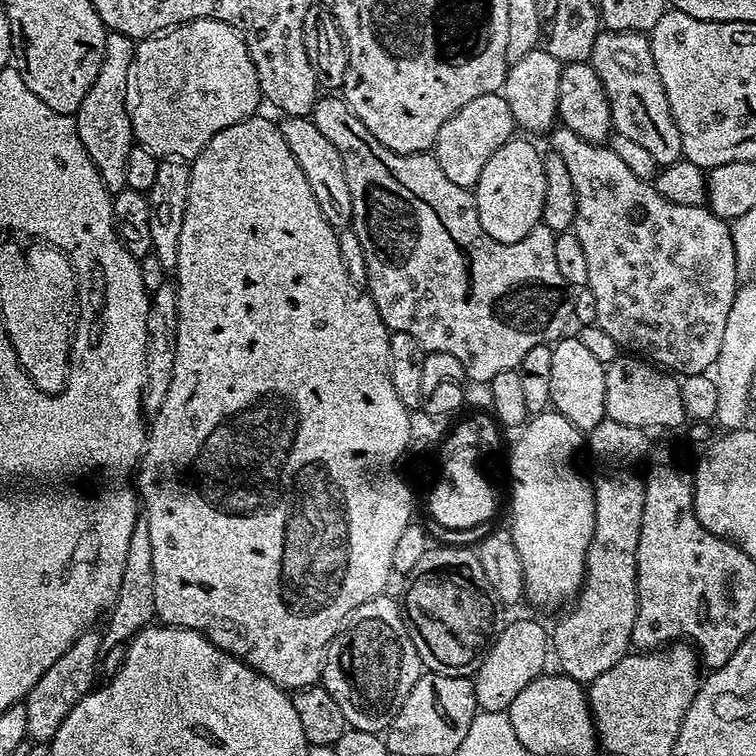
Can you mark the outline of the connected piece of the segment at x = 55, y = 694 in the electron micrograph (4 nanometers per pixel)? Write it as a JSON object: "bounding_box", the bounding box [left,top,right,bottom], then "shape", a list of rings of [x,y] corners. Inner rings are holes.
{"bounding_box":[23,630,101,744],"shape":[[[86,630],[72,643],[70,650],[66,650],[66,654],[62,654],[62,658],[58,658],[58,662],[54,662],[54,666],[50,666],[50,670],[46,670],[42,678],[38,678],[38,682],[23,701],[29,741],[48,744],[54,738],[54,734],[58,734],[58,726],[66,722],[66,714],[70,714],[72,707],[85,694],[92,691],[97,683],[96,664],[98,668],[98,657],[101,652],[101,633],[96,630]]]}

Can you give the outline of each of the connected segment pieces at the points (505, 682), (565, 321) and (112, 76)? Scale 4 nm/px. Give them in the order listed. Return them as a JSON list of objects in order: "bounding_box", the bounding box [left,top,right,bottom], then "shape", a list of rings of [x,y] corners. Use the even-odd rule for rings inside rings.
[{"bounding_box":[472,620,550,712],"shape":[[[512,620],[495,633],[488,645],[484,661],[474,673],[472,685],[476,706],[482,712],[507,712],[508,708],[545,671],[544,663],[550,660],[550,632],[536,620]]]},{"bounding_box":[311,94,575,384],"shape":[[[324,94],[317,99],[314,110],[312,111],[311,120],[314,126],[318,126],[318,130],[322,130],[323,136],[338,149],[338,154],[342,154],[342,167],[346,169],[346,183],[350,185],[350,202],[354,206],[354,214],[352,215],[352,223],[350,225],[352,231],[356,232],[358,241],[362,244],[362,252],[365,254],[366,270],[368,271],[368,282],[366,291],[372,297],[374,306],[378,310],[378,314],[382,318],[382,322],[388,328],[389,333],[401,332],[402,334],[410,334],[410,338],[414,338],[424,348],[425,353],[441,352],[442,354],[451,354],[452,357],[458,358],[458,362],[462,362],[462,370],[465,377],[469,381],[478,384],[487,384],[494,378],[494,374],[502,374],[502,370],[510,370],[511,368],[519,369],[522,358],[526,358],[526,353],[534,346],[542,346],[543,344],[552,344],[561,339],[565,335],[564,332],[568,328],[568,324],[573,323],[573,314],[575,306],[573,285],[566,282],[566,278],[562,278],[562,274],[558,271],[558,261],[554,259],[554,242],[556,241],[556,233],[550,230],[550,226],[546,226],[543,222],[536,224],[534,230],[530,230],[530,234],[526,234],[526,238],[522,238],[518,242],[510,242],[503,244],[494,238],[490,238],[490,234],[486,234],[486,230],[482,230],[482,222],[478,222],[478,206],[476,205],[475,195],[469,189],[458,186],[458,182],[450,182],[450,178],[446,178],[446,174],[442,174],[442,166],[438,166],[435,155],[419,152],[418,154],[398,154],[394,150],[390,150],[390,146],[382,146],[382,142],[378,142],[378,138],[374,138],[374,134],[370,134],[370,130],[366,130],[366,126],[362,126],[362,118],[358,118],[358,114],[354,114],[354,110],[350,110],[348,101],[336,94]]]},{"bounding_box":[74,31,137,194],"shape":[[[109,31],[102,58],[102,70],[98,70],[94,86],[90,86],[86,98],[82,98],[82,106],[78,106],[74,113],[78,138],[82,138],[86,154],[90,154],[102,182],[113,194],[126,187],[126,158],[130,158],[130,150],[134,143],[129,100],[130,77],[136,62],[136,46],[137,41],[130,39],[126,34]]]}]

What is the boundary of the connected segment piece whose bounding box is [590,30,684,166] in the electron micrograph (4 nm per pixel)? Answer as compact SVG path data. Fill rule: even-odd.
M602 30L594 42L590 63L606 90L615 135L641 144L658 166L681 160L682 134L670 114L670 102L654 66L651 39L643 32Z

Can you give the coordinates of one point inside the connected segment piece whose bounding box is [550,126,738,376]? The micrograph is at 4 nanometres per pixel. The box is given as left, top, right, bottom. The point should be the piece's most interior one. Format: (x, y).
(664, 276)

